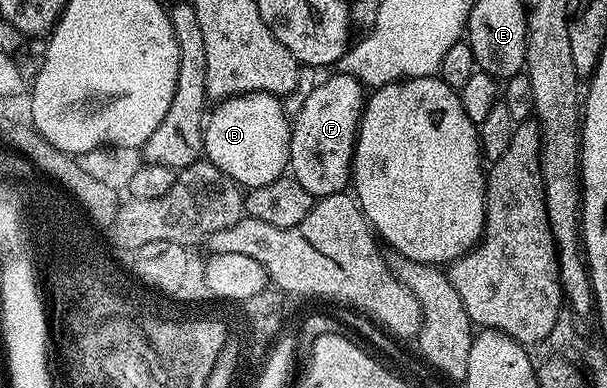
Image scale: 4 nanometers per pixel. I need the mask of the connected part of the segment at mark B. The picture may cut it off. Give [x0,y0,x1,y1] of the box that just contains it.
[203,94,292,190]

